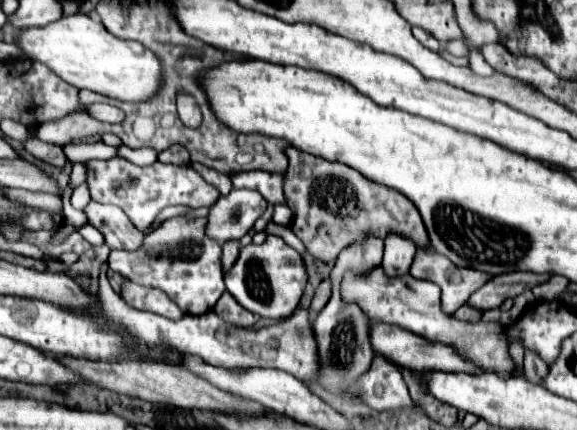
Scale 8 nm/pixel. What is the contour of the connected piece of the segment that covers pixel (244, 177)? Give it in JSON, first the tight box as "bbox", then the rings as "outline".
{"bbox":[229,171,285,203],"outline":[[[247,171],[247,173],[231,173],[229,177],[235,189],[255,189],[265,197],[267,203],[285,201],[283,175],[267,173],[267,171]]]}

